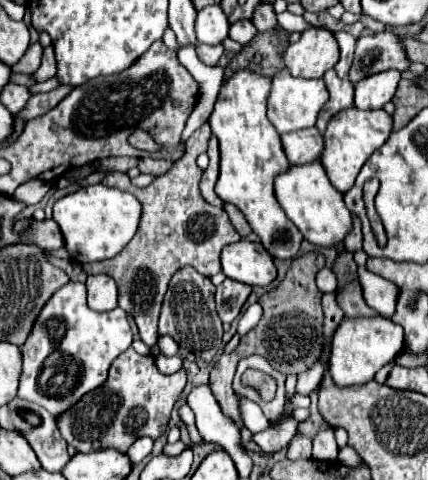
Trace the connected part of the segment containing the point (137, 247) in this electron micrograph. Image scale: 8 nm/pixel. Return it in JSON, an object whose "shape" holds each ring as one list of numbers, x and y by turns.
{"shape":[[202,124,186,142,186,152,184,156,174,164,174,168,170,168,164,176,156,176,156,180,148,186,148,188,136,188,132,186,130,178,122,172,112,172,112,178,106,178,104,184,106,186,114,186,118,190,130,190,132,196,138,198,138,202,142,204,142,216,140,216,140,226,136,236,128,242,128,246,114,258,110,260,102,260,98,264,84,264,84,270,94,270,96,274,108,274,116,280,118,284,118,304,122,310,126,310,128,314,134,316,138,330,140,330,140,338,146,346,156,344,158,340,158,316,160,316,160,306,162,306,162,298,166,294,168,282,174,276,176,270,184,268,184,266,192,266,196,268,202,276,214,276,220,272,220,250,230,244,230,242,238,242,240,234,234,230,228,214,224,212,224,208,218,206,210,206,206,204,206,200,202,200,200,192,198,192,198,180,202,176,202,170,196,166,196,158,198,154,206,152,208,148,208,138,210,138,210,126]]}

